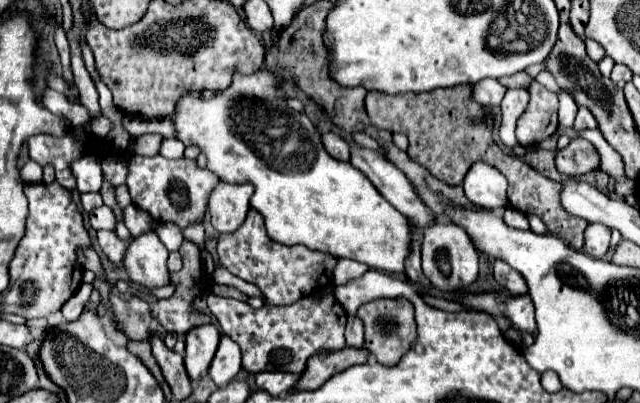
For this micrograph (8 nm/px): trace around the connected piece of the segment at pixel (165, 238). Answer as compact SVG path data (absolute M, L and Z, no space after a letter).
M161 222L155 226L155 232L157 236L161 238L161 242L165 244L165 248L169 252L177 252L181 242L183 242L183 234L181 234L181 228L177 224L171 224L171 222Z

